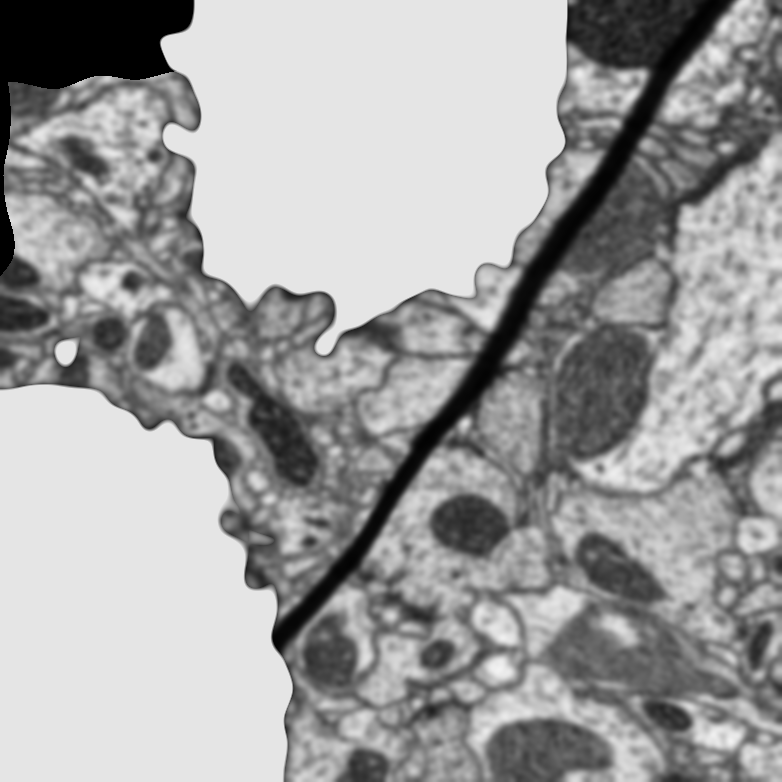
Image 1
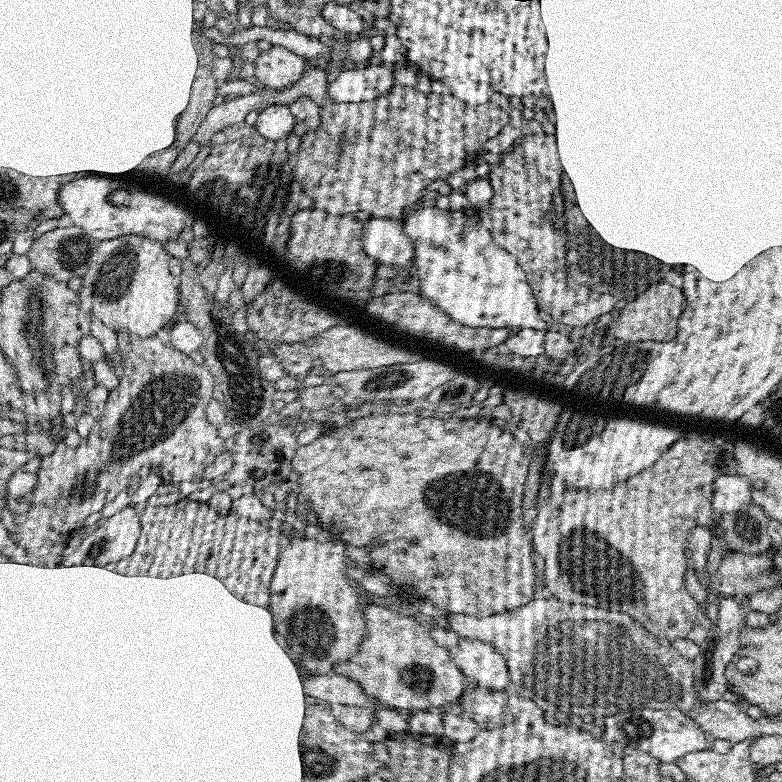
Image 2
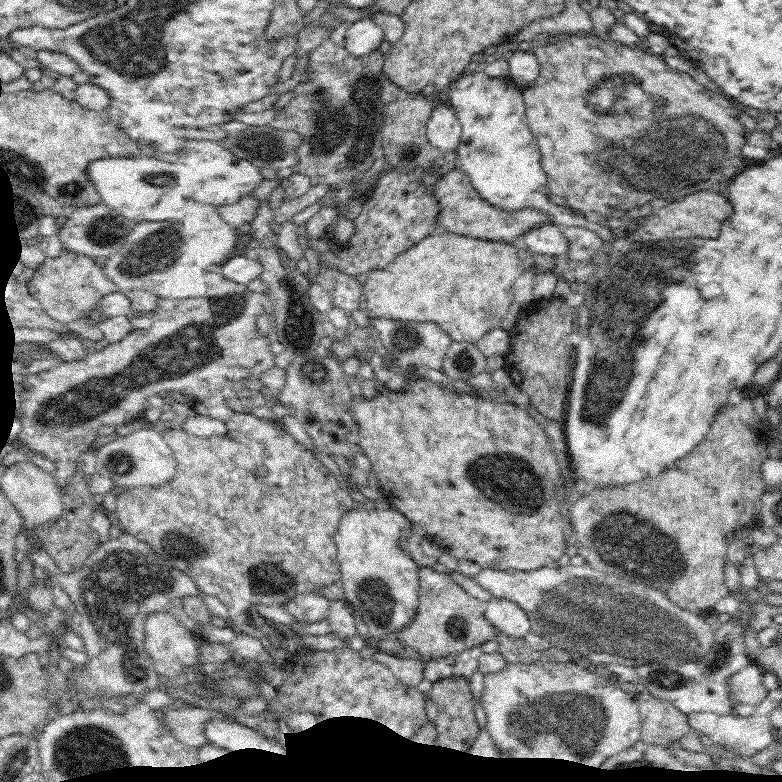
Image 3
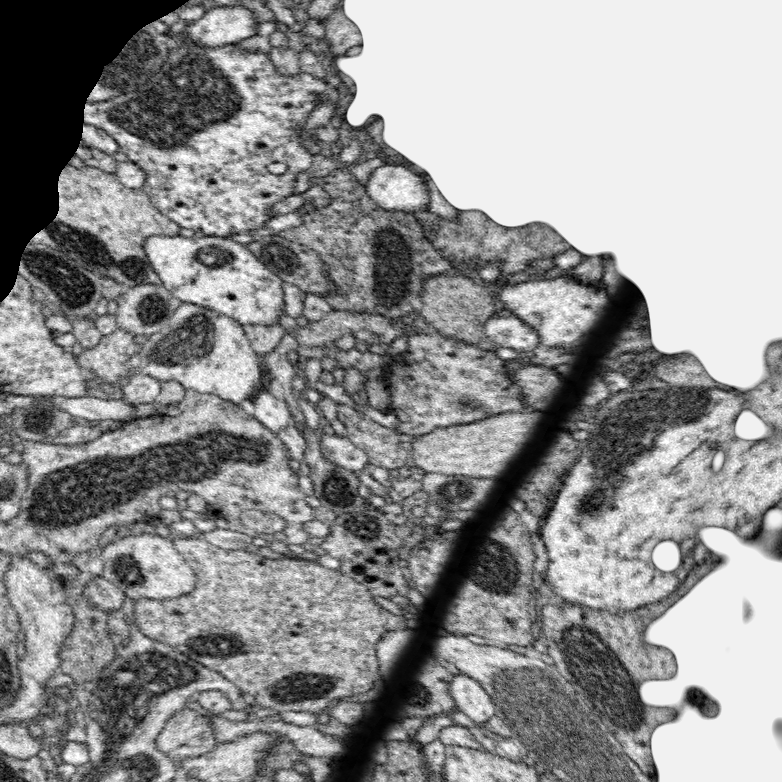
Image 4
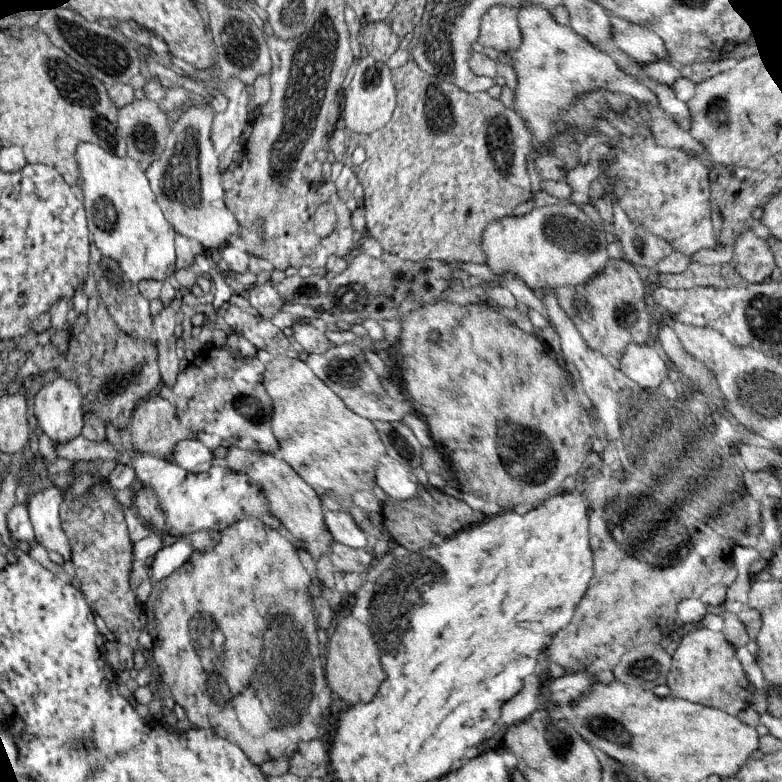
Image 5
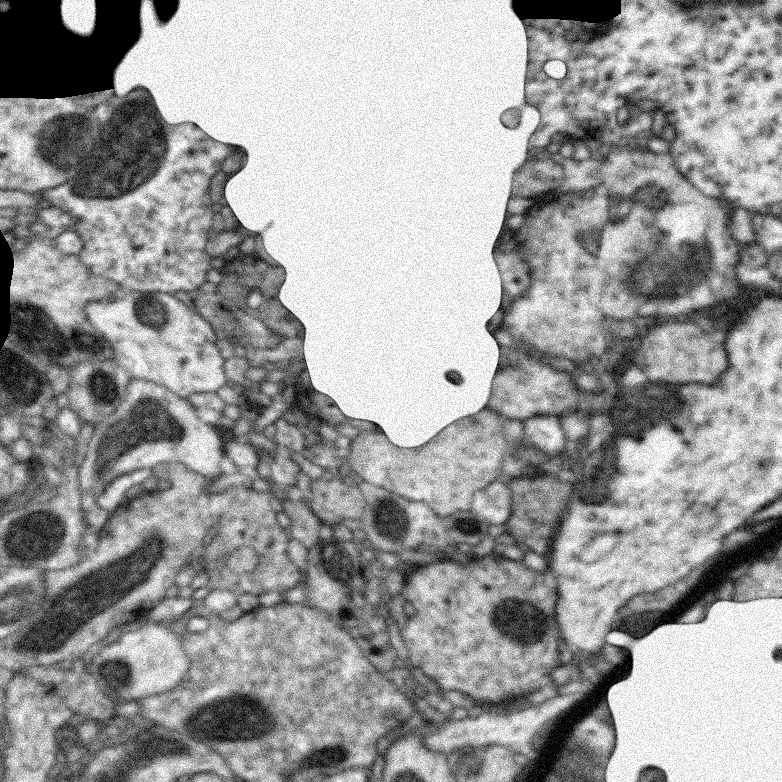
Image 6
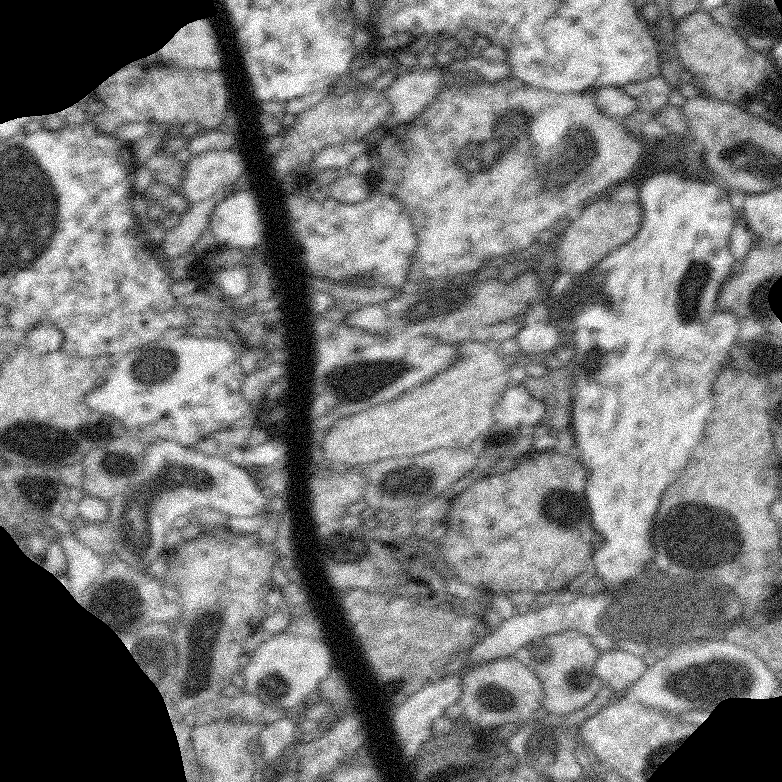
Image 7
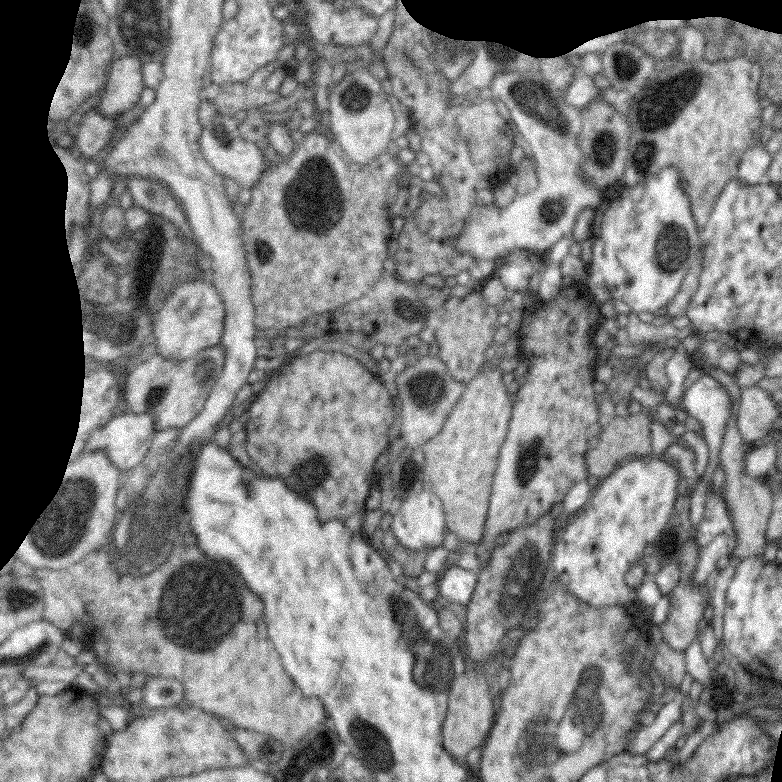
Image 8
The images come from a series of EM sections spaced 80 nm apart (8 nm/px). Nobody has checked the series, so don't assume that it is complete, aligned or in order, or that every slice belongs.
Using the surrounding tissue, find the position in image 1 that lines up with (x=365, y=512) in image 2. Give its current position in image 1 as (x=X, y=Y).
(x=390, y=548)

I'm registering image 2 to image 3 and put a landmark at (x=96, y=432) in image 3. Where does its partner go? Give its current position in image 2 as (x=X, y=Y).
(x=79, y=526)

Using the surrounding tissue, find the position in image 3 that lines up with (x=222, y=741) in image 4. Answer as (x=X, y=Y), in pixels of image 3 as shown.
(x=204, y=662)

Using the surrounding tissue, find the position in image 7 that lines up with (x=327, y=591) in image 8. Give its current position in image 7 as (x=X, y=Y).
(x=628, y=439)

